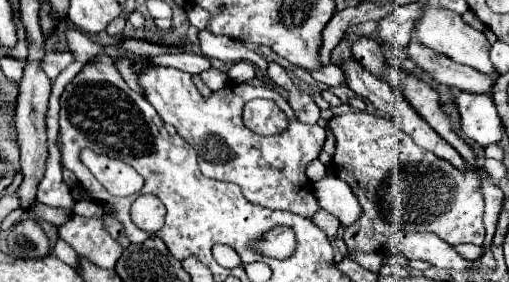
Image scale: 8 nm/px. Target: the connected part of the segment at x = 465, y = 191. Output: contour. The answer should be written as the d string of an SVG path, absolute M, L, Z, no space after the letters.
M349 111L329 121L329 129L337 139L337 151L333 157L333 171L339 179L349 183L353 193L361 203L361 219L347 227L345 243L359 251L371 251L373 235L369 243L369 233L365 229L375 229L375 247L379 251L385 235L391 235L395 229L405 231L431 231L449 245L459 243L473 243L483 245L485 227L483 227L483 191L479 191L479 183L485 179L485 167L465 167L457 169L455 165L447 163L445 159L437 157L435 153L419 147L413 139L401 131L401 125L365 111Z

